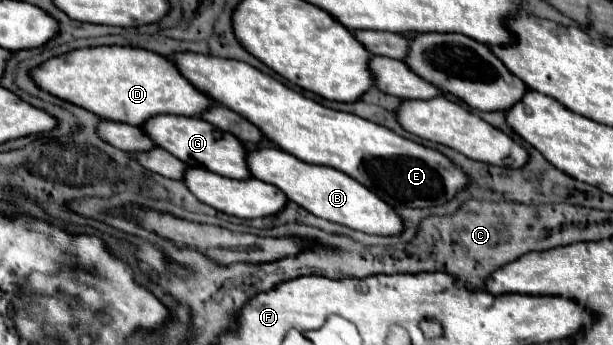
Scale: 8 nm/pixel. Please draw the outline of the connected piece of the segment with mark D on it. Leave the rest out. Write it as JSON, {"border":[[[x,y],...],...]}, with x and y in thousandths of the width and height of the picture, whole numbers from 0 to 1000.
{"border":[[[222,136],[121,142],[52,194],[49,223],[65,258],[101,293],[150,322],[163,345],[222,368],[228,368],[241,339],[261,328],[323,339],[323,328],[346,304],[343,281],[303,241],[294,206],[284,206],[284,183],[277,171]]]}

